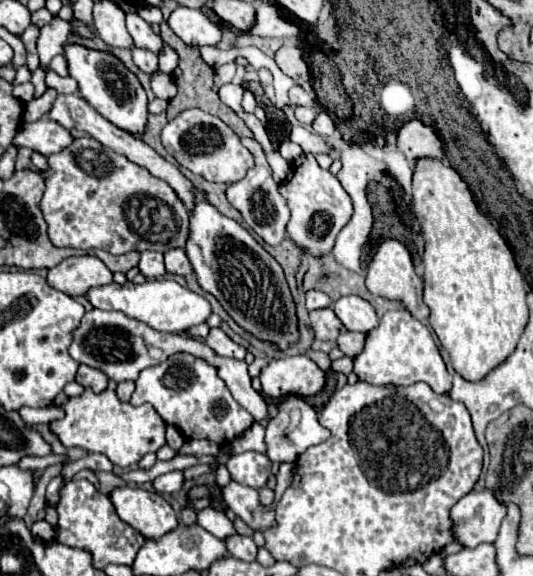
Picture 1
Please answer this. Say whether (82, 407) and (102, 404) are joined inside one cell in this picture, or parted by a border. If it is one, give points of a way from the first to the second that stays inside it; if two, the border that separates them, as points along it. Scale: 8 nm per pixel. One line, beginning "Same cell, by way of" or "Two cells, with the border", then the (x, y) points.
Same cell, by way of (93, 404)

